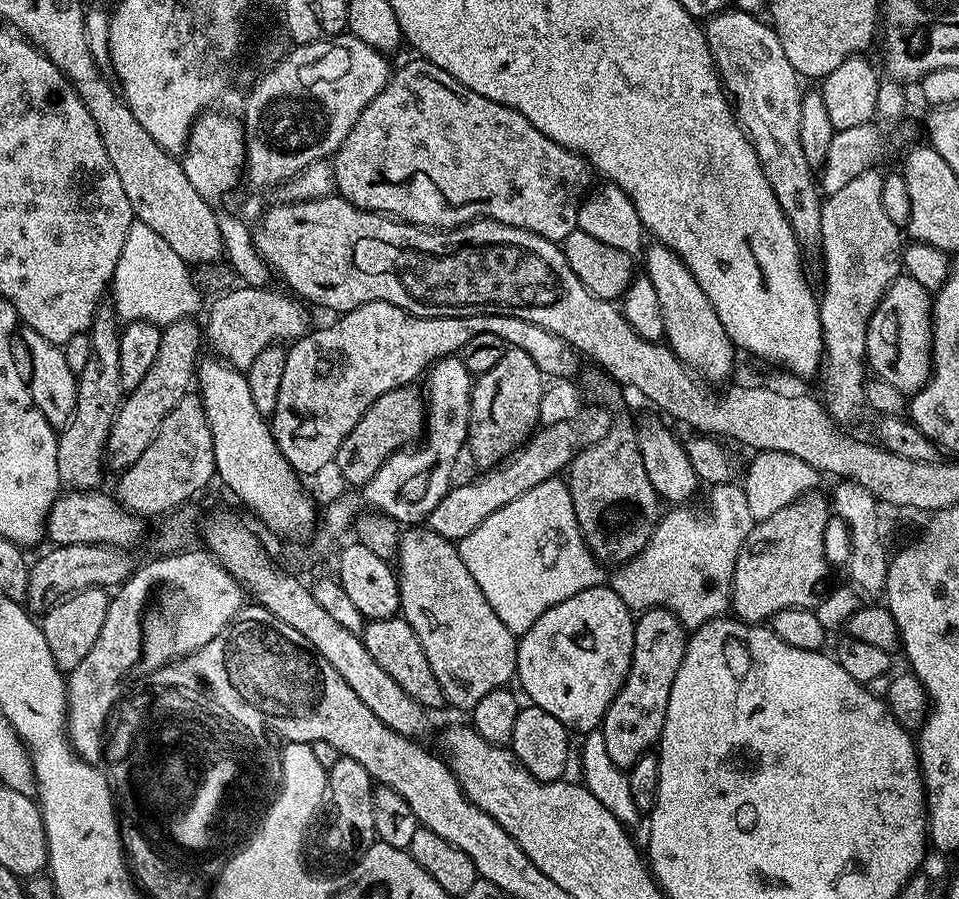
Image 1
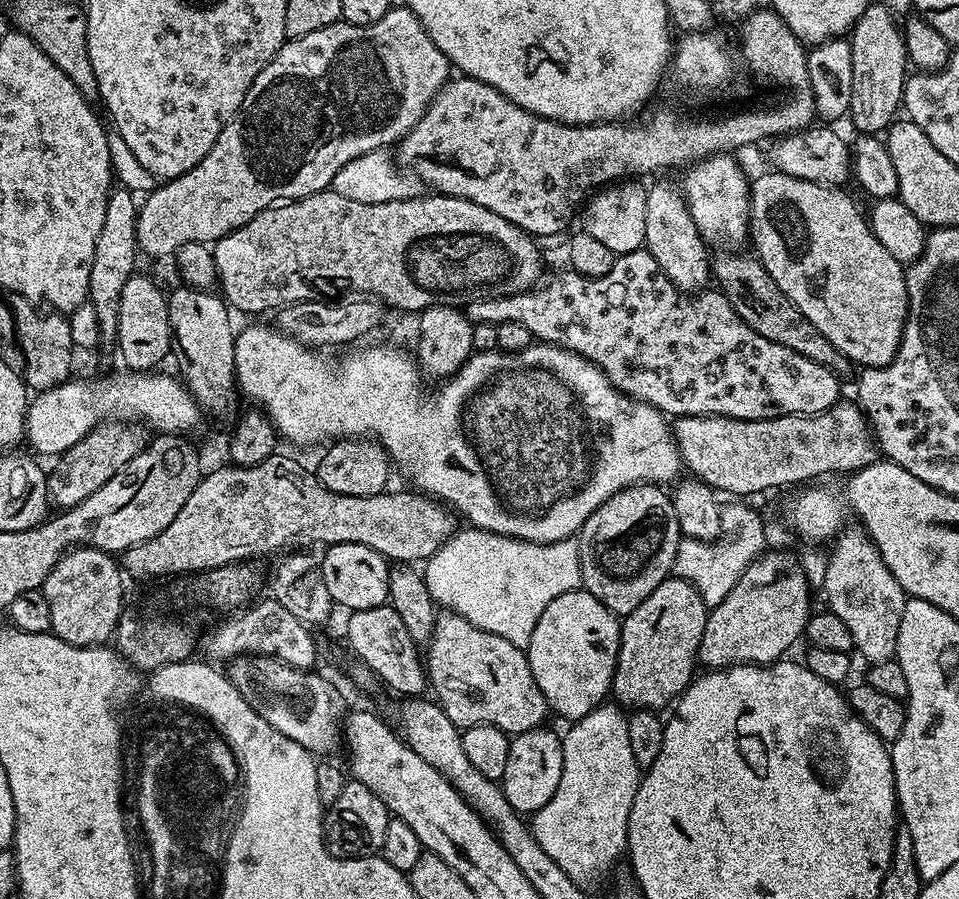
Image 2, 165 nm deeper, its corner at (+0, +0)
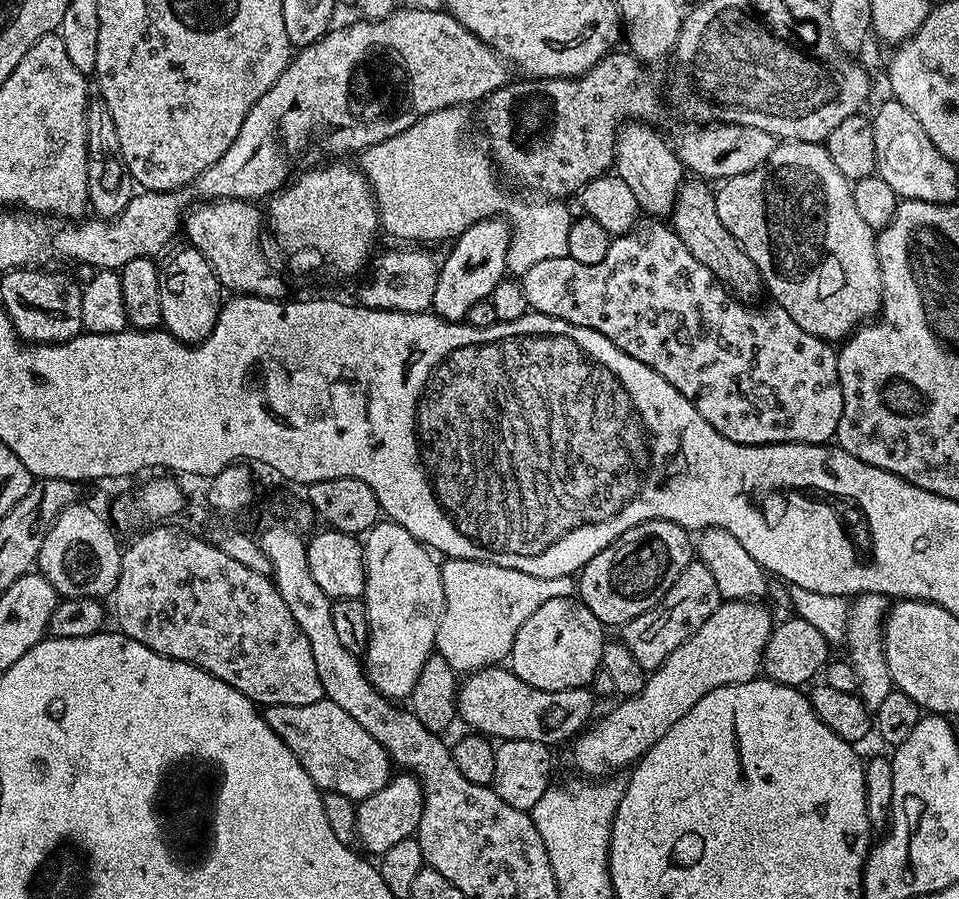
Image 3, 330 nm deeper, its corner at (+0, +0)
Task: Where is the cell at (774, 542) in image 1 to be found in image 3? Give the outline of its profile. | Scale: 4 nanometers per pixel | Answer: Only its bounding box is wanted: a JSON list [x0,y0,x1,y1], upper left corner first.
[574,600,774,776]

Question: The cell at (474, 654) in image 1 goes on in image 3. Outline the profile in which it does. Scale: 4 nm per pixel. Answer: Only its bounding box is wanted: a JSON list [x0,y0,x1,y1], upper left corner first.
[456,666,596,746]

